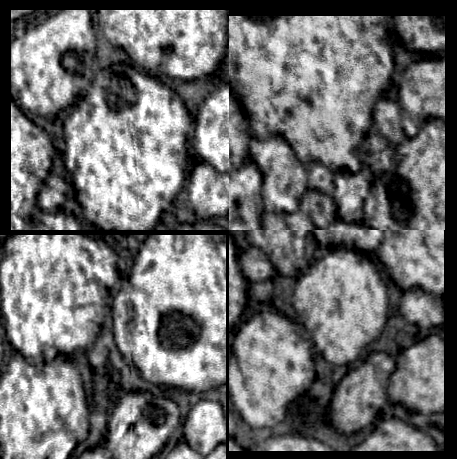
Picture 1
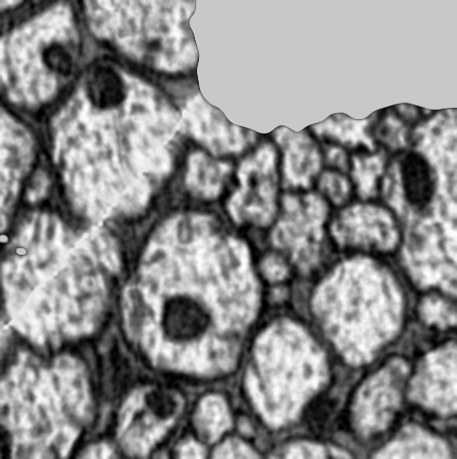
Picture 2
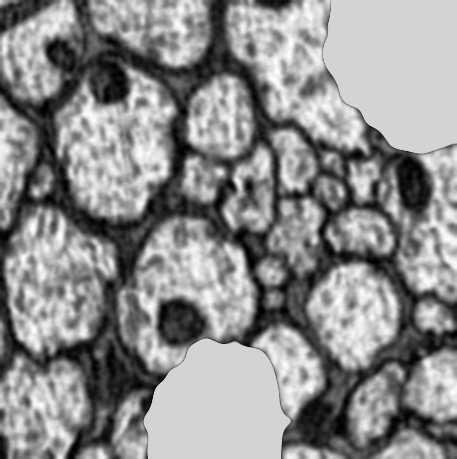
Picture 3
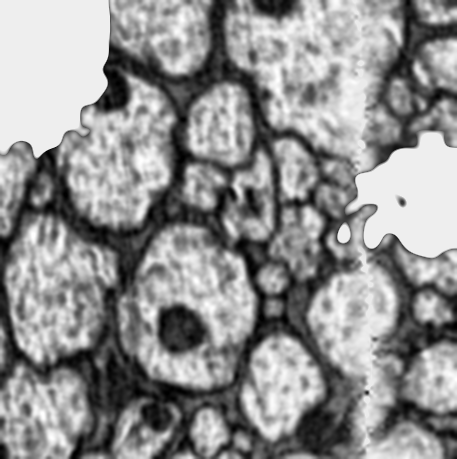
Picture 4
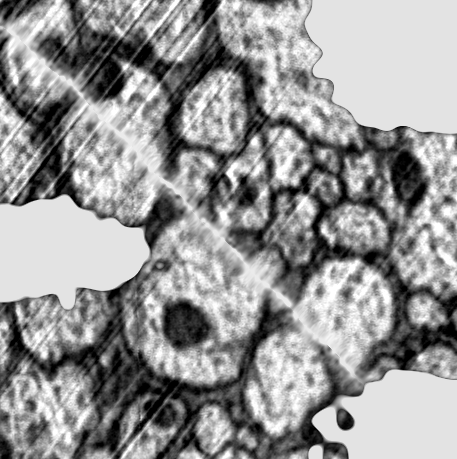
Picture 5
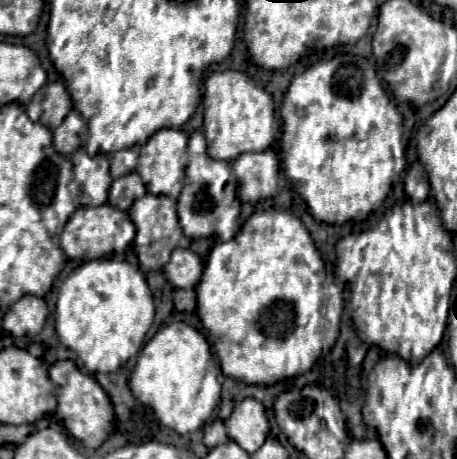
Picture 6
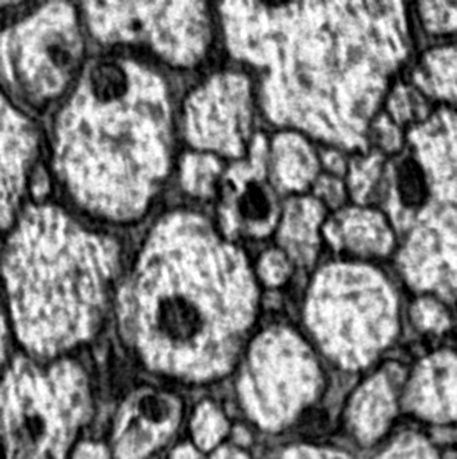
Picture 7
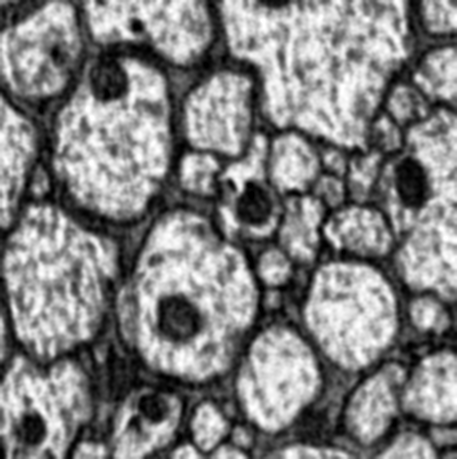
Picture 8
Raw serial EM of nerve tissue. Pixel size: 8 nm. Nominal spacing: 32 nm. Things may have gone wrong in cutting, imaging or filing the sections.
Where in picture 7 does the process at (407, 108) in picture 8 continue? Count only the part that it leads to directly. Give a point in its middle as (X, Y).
(405, 105)

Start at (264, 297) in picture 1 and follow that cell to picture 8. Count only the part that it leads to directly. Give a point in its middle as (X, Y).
(272, 299)

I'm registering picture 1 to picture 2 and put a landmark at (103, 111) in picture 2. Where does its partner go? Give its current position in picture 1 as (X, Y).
(118, 115)

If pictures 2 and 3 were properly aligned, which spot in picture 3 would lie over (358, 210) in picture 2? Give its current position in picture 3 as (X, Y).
(354, 215)

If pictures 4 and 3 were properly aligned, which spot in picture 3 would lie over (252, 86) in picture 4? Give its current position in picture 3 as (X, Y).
(251, 78)

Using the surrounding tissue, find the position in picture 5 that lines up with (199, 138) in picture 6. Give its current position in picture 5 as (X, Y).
(252, 133)

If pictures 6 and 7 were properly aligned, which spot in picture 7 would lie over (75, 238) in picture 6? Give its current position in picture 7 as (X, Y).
(381, 238)

